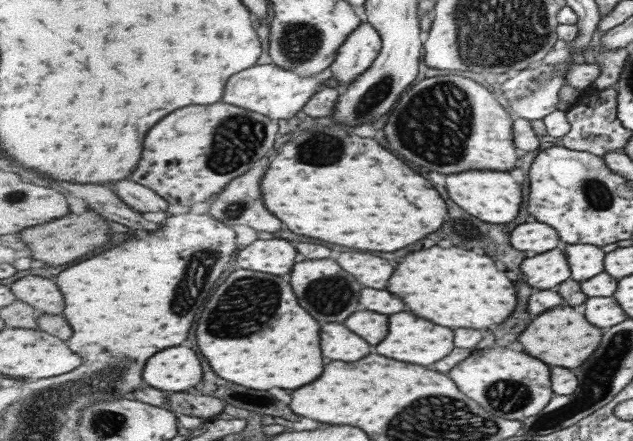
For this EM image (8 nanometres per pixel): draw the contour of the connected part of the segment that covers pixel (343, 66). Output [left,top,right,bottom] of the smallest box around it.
[331,20,382,85]

